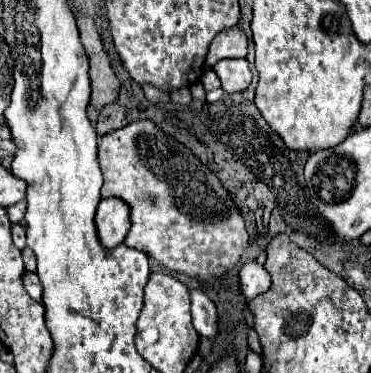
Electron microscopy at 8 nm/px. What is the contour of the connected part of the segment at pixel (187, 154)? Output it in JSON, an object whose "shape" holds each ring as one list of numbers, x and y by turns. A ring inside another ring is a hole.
{"shape":[[150,120,132,122,120,130,106,134,98,146,98,160,104,174,102,198,118,196,130,206,132,228,124,240,126,246,138,248,144,254,158,260,162,266,200,278,216,278,230,270,244,250,248,248,248,232,244,226,244,218,234,206,232,196,222,188,218,178,208,172,208,168,192,156,192,152,176,142,172,136,164,134]]}

